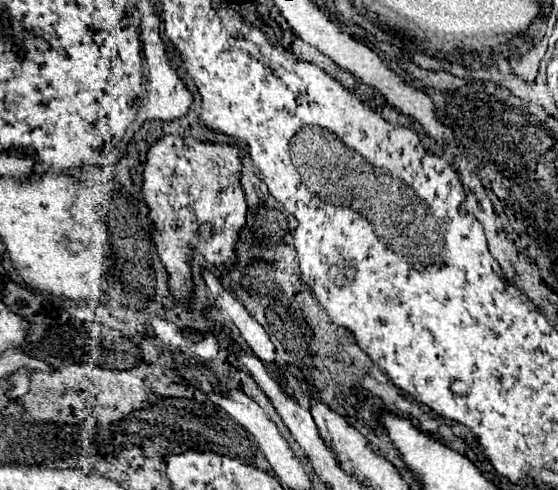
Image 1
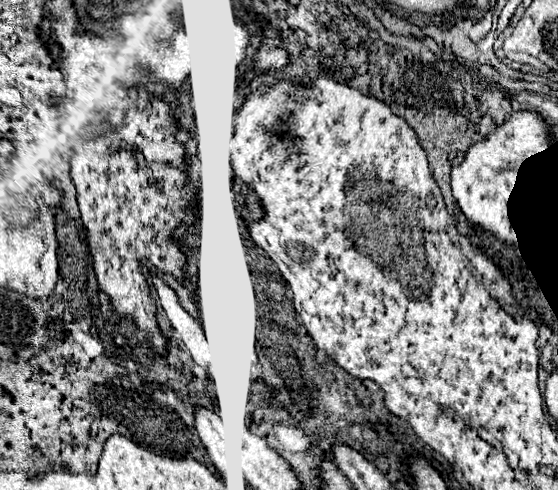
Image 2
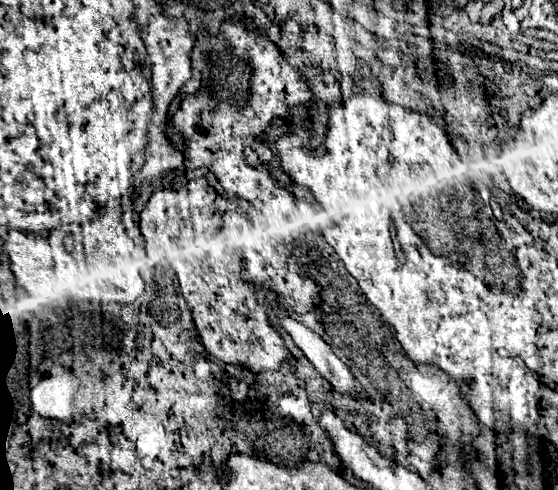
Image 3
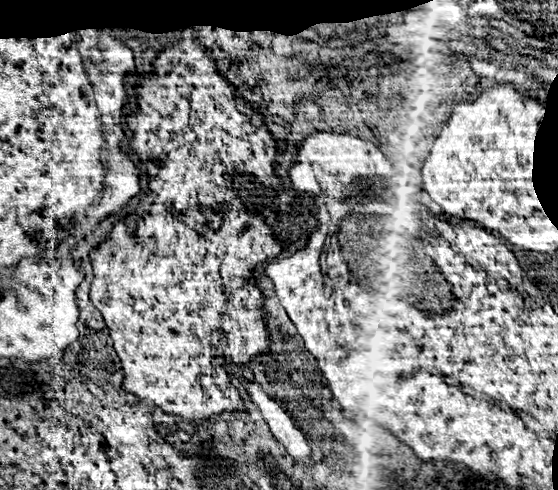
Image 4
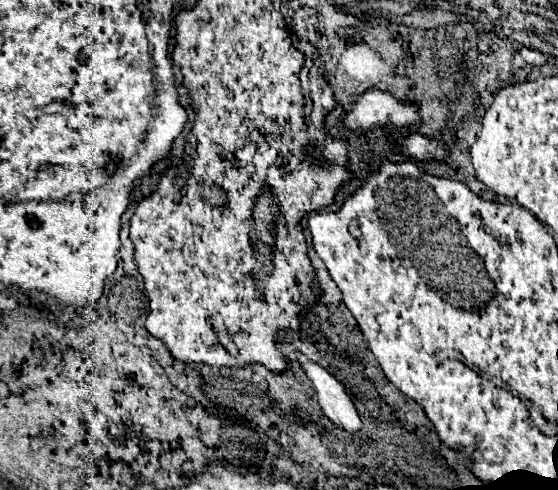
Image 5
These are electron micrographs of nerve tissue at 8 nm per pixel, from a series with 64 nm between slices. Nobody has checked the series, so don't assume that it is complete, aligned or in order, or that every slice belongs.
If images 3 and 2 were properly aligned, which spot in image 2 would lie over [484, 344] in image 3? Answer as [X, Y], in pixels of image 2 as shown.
[389, 362]

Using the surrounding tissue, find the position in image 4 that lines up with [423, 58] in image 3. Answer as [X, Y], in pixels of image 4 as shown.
[360, 85]

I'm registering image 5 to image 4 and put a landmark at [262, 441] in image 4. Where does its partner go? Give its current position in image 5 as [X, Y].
[290, 391]

